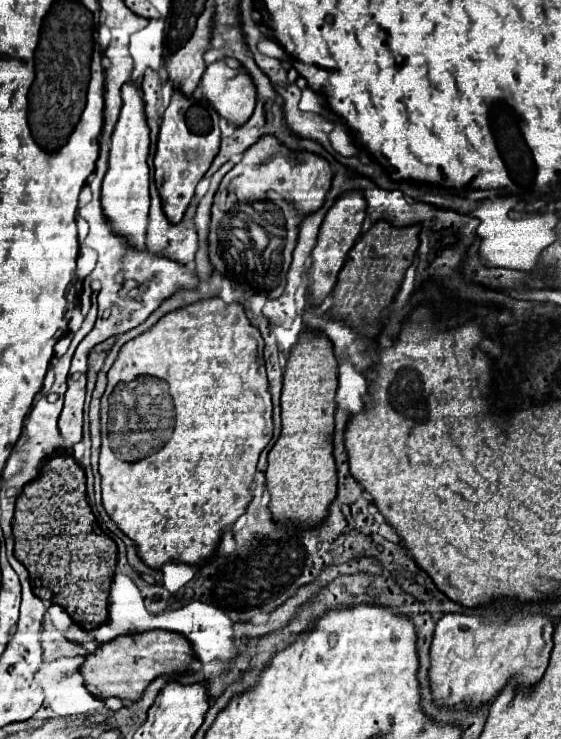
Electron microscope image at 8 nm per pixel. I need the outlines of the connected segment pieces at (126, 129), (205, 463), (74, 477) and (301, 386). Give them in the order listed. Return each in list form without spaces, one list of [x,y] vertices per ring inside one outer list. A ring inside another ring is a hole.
[[[128,80],[122,86],[122,112],[118,118],[118,124],[112,134],[112,146],[110,146],[110,162],[108,172],[102,182],[102,208],[106,218],[112,222],[112,228],[122,234],[132,246],[144,246],[144,234],[148,224],[148,148],[150,148],[150,128],[144,114],[144,94],[142,88]]]
[[[212,296],[206,300],[192,302],[184,308],[172,310],[164,314],[148,332],[142,332],[140,336],[128,340],[120,352],[112,368],[108,370],[108,386],[102,396],[102,448],[100,448],[100,476],[102,476],[102,504],[106,512],[112,516],[112,520],[118,524],[118,528],[134,540],[138,546],[140,558],[152,566],[152,568],[162,568],[164,562],[168,560],[178,560],[190,566],[202,566],[204,562],[216,552],[216,546],[222,538],[222,532],[232,528],[238,516],[244,514],[248,502],[252,500],[248,492],[248,484],[254,478],[256,472],[256,462],[260,452],[266,448],[266,444],[272,440],[272,402],[270,402],[270,392],[268,392],[268,380],[266,380],[266,368],[262,360],[262,348],[264,340],[260,336],[258,326],[250,322],[246,316],[246,310],[242,304],[232,302],[226,304],[220,296]],[[136,376],[154,376],[166,382],[166,388],[126,388],[134,400],[126,404],[110,404],[110,394],[118,384],[126,384],[134,380]]]
[[[56,450],[44,460],[38,478],[22,488],[12,526],[16,540],[14,554],[28,568],[38,598],[60,604],[72,618],[76,618],[76,614],[108,614],[108,588],[116,568],[116,542],[100,530],[86,500],[84,470],[70,452]]]
[[[302,330],[296,344],[288,354],[282,382],[282,434],[268,452],[266,488],[270,490],[272,518],[278,522],[290,520],[304,526],[316,526],[328,514],[328,504],[336,496],[336,466],[332,456],[334,436],[334,410],[336,410],[336,388],[338,388],[338,360],[334,356],[332,342],[316,330]]]

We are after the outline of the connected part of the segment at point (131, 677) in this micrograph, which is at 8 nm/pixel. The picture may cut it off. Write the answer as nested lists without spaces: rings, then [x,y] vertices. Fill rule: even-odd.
[[[146,630],[136,634],[120,634],[114,640],[100,644],[96,652],[84,656],[80,664],[80,674],[84,678],[84,686],[96,698],[104,700],[108,696],[126,698],[130,702],[138,700],[144,688],[162,674],[184,672],[188,670],[188,660],[192,658],[190,642],[170,630]]]

